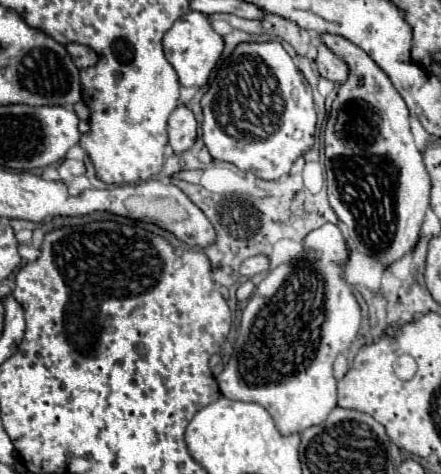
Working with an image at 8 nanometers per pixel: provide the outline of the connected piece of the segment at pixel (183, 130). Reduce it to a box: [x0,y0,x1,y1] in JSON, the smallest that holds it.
[168,105,196,153]

